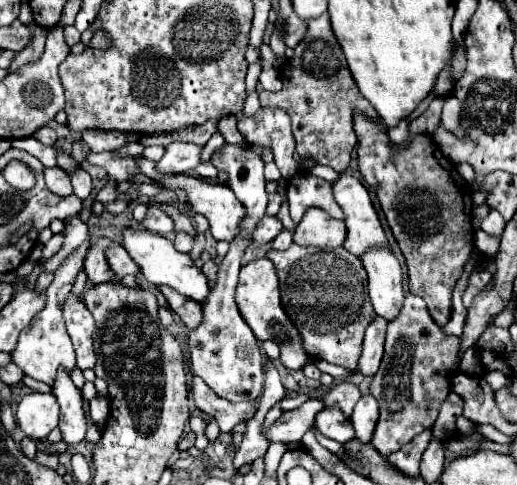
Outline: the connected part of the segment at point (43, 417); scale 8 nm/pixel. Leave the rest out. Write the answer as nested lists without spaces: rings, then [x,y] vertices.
[[[25,395],[17,407],[17,421],[29,439],[45,439],[59,423],[59,403],[55,395]]]

